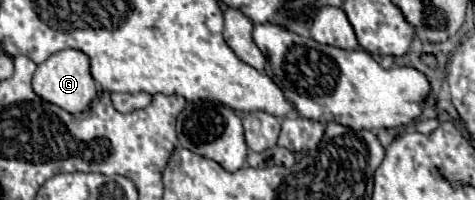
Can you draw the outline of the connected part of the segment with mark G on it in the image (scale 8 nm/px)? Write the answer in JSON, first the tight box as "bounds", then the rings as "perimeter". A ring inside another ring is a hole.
{"bounds":[33,49,97,113],"perimeter":[[[63,49],[51,55],[45,63],[37,65],[37,71],[33,75],[33,91],[47,103],[53,103],[69,113],[81,113],[83,109],[89,107],[91,99],[97,95],[95,81],[89,73],[87,55],[75,49]]]}

